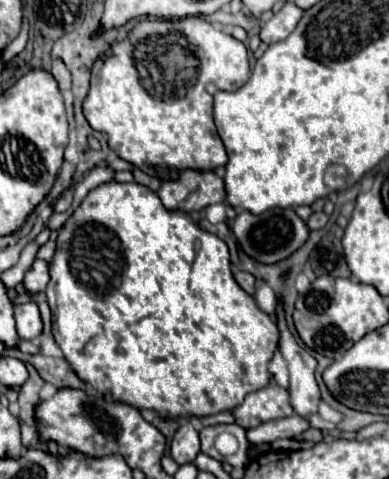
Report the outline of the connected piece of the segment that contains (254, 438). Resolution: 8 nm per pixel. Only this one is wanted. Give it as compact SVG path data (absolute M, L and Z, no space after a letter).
M287 417L287 419L277 419L277 421L267 421L259 427L247 429L247 441L251 445L261 445L261 443L273 443L277 439L285 437L297 437L305 429L309 429L309 423L303 421L303 417Z

